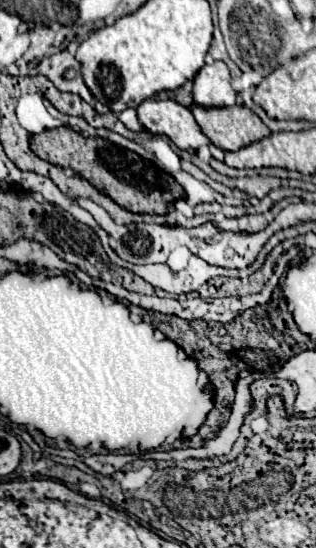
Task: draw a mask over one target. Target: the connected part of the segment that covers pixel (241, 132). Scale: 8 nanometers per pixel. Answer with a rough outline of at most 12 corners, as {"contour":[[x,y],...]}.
{"contour":[[245,106],[191,112],[221,150],[259,142],[271,130]]}

